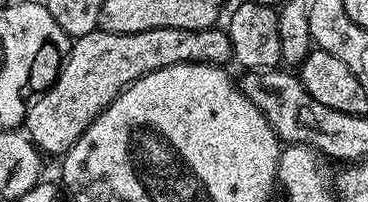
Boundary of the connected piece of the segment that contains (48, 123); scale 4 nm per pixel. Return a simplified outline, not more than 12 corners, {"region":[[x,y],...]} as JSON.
{"region":[[223,27],[77,36],[24,113],[63,157],[138,78],[227,65]]}

